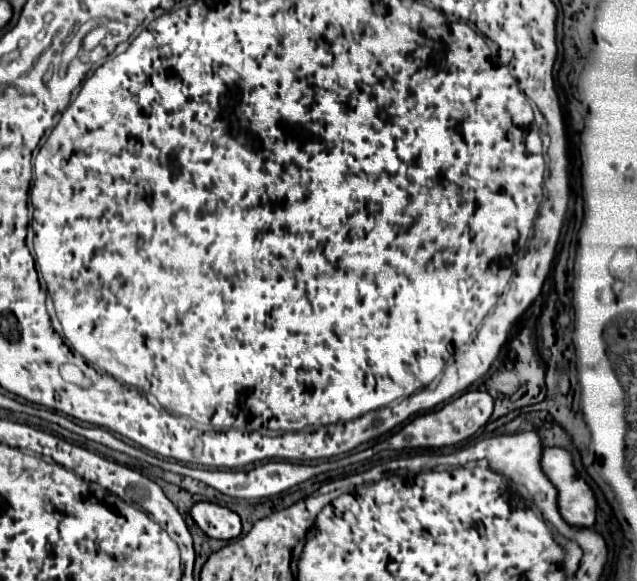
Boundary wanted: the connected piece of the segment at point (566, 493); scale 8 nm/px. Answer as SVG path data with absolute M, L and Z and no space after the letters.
M544 448L540 468L558 490L556 500L560 506L560 516L564 516L572 528L592 528L596 498L590 486L578 478L572 466L572 456L562 448Z

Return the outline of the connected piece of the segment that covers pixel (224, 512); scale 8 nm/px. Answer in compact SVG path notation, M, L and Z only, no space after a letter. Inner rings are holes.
M198 502L192 508L192 518L200 526L200 530L210 538L232 540L232 538L240 536L240 532L242 532L240 516L228 508L212 504L212 502Z

